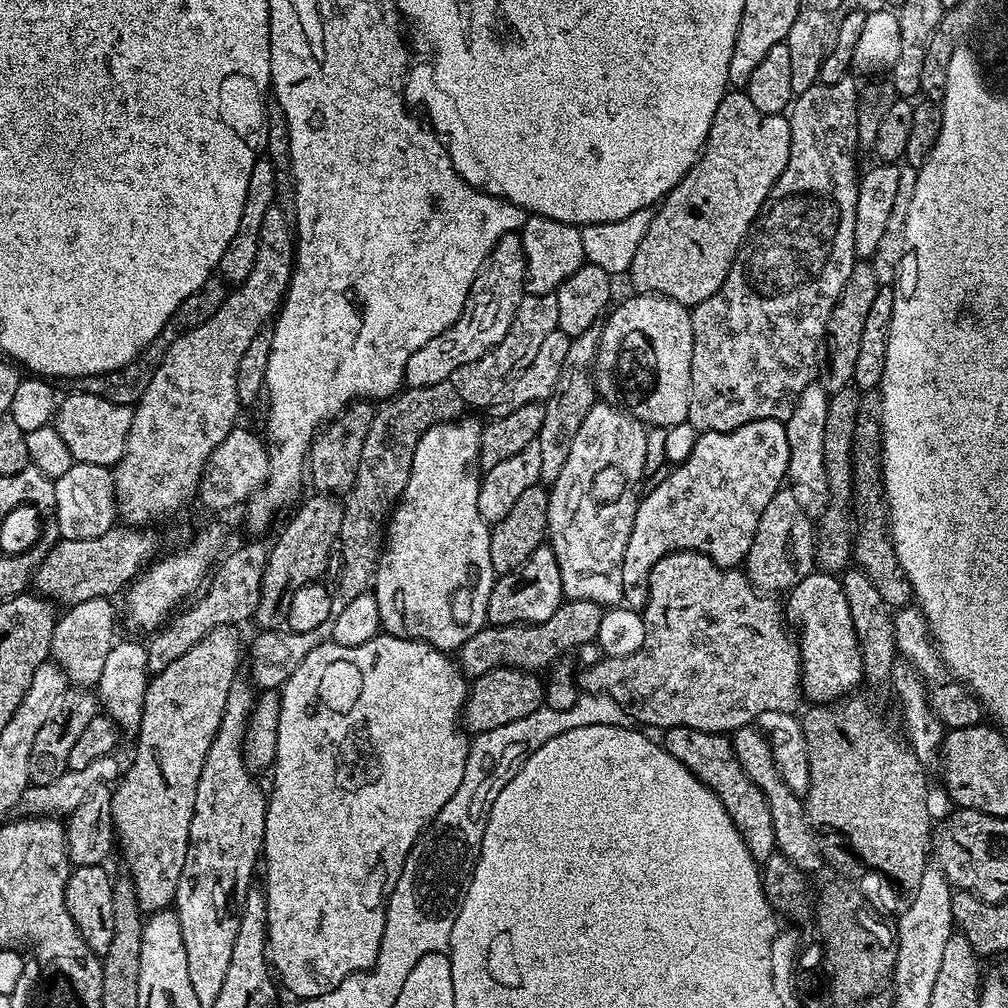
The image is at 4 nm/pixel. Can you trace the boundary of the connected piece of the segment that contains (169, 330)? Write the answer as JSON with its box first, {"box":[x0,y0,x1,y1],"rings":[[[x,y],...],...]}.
{"box":[74,274,229,405],"rings":[[[214,274],[209,280],[202,282],[202,286],[198,290],[194,290],[194,294],[190,294],[190,298],[186,298],[186,302],[182,302],[182,306],[178,306],[176,313],[168,320],[168,325],[160,331],[158,339],[149,348],[145,348],[132,363],[113,372],[79,377],[74,384],[75,391],[94,394],[98,398],[106,398],[115,404],[136,405],[142,398],[142,394],[146,394],[146,386],[150,386],[150,378],[154,378],[154,370],[158,370],[170,345],[187,329],[202,326],[202,322],[214,318],[214,313],[218,311],[218,306],[222,306],[229,291],[229,285],[219,275]]]}

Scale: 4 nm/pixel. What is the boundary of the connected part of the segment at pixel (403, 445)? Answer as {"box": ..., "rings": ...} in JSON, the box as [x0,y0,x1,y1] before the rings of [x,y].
{"box":[333,382,465,616],"rings":[[[450,382],[408,388],[389,399],[377,411],[370,422],[366,442],[362,442],[362,462],[358,462],[356,481],[343,501],[344,517],[338,541],[338,556],[344,559],[344,565],[340,568],[340,581],[334,587],[333,616],[342,614],[342,609],[354,602],[358,594],[373,587],[376,563],[380,560],[380,549],[384,546],[386,521],[410,478],[412,452],[418,446],[420,435],[432,424],[439,424],[442,420],[459,420],[465,412],[464,399]]]}

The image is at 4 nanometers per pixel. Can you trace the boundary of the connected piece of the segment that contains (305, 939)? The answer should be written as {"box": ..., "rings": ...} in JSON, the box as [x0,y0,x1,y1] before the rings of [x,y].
{"box":[262,634,470,998],"rings":[[[378,634],[370,642],[362,642],[362,646],[342,646],[331,642],[314,646],[314,650],[310,650],[310,654],[302,658],[302,666],[298,666],[298,670],[294,670],[294,674],[290,674],[283,688],[279,689],[278,742],[276,762],[270,769],[272,792],[270,788],[267,793],[268,809],[262,849],[262,887],[268,907],[267,953],[270,964],[279,983],[283,987],[285,984],[296,998],[318,998],[334,990],[348,976],[353,976],[356,972],[367,972],[375,966],[384,937],[386,906],[402,874],[402,866],[410,850],[442,810],[442,806],[450,802],[450,798],[454,798],[454,790],[462,786],[462,774],[466,774],[466,758],[470,743],[462,727],[462,713],[464,702],[468,699],[469,687],[469,681],[461,672],[459,663],[449,653],[442,652],[421,640]]]}

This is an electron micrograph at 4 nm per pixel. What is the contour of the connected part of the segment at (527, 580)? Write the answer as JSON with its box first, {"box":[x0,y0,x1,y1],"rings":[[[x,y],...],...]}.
{"box":[488,546,565,625],"rings":[[[541,546],[518,570],[503,573],[490,590],[488,603],[489,625],[494,624],[541,624],[546,622],[565,603],[562,590],[562,574],[558,574],[558,562],[551,546]]]}

